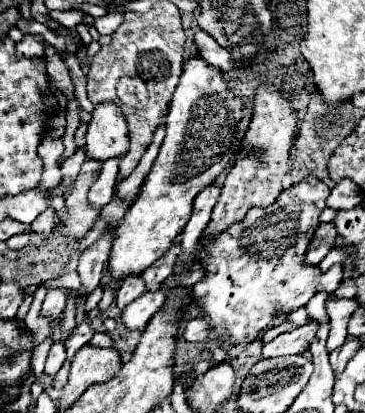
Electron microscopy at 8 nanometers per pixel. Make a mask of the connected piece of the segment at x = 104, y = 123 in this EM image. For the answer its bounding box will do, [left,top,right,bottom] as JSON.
[86,103,128,159]

